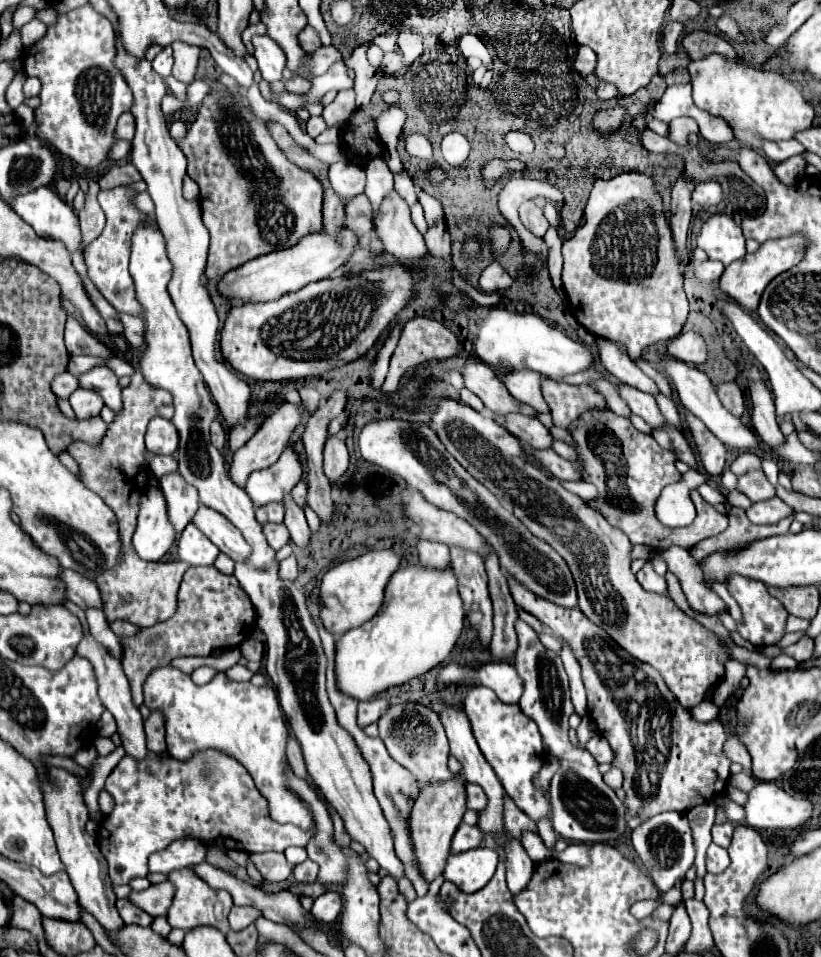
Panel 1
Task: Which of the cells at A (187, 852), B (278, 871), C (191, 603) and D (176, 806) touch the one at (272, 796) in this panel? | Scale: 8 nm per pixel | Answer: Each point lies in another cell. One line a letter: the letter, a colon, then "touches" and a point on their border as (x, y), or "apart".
A: apart
B: apart
C: touches (147, 677)
D: touches (253, 782)

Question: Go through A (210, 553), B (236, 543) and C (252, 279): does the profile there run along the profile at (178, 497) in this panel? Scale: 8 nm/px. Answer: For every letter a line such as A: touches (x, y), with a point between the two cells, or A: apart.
A: touches (184, 528)
B: touches (195, 513)
C: apart

